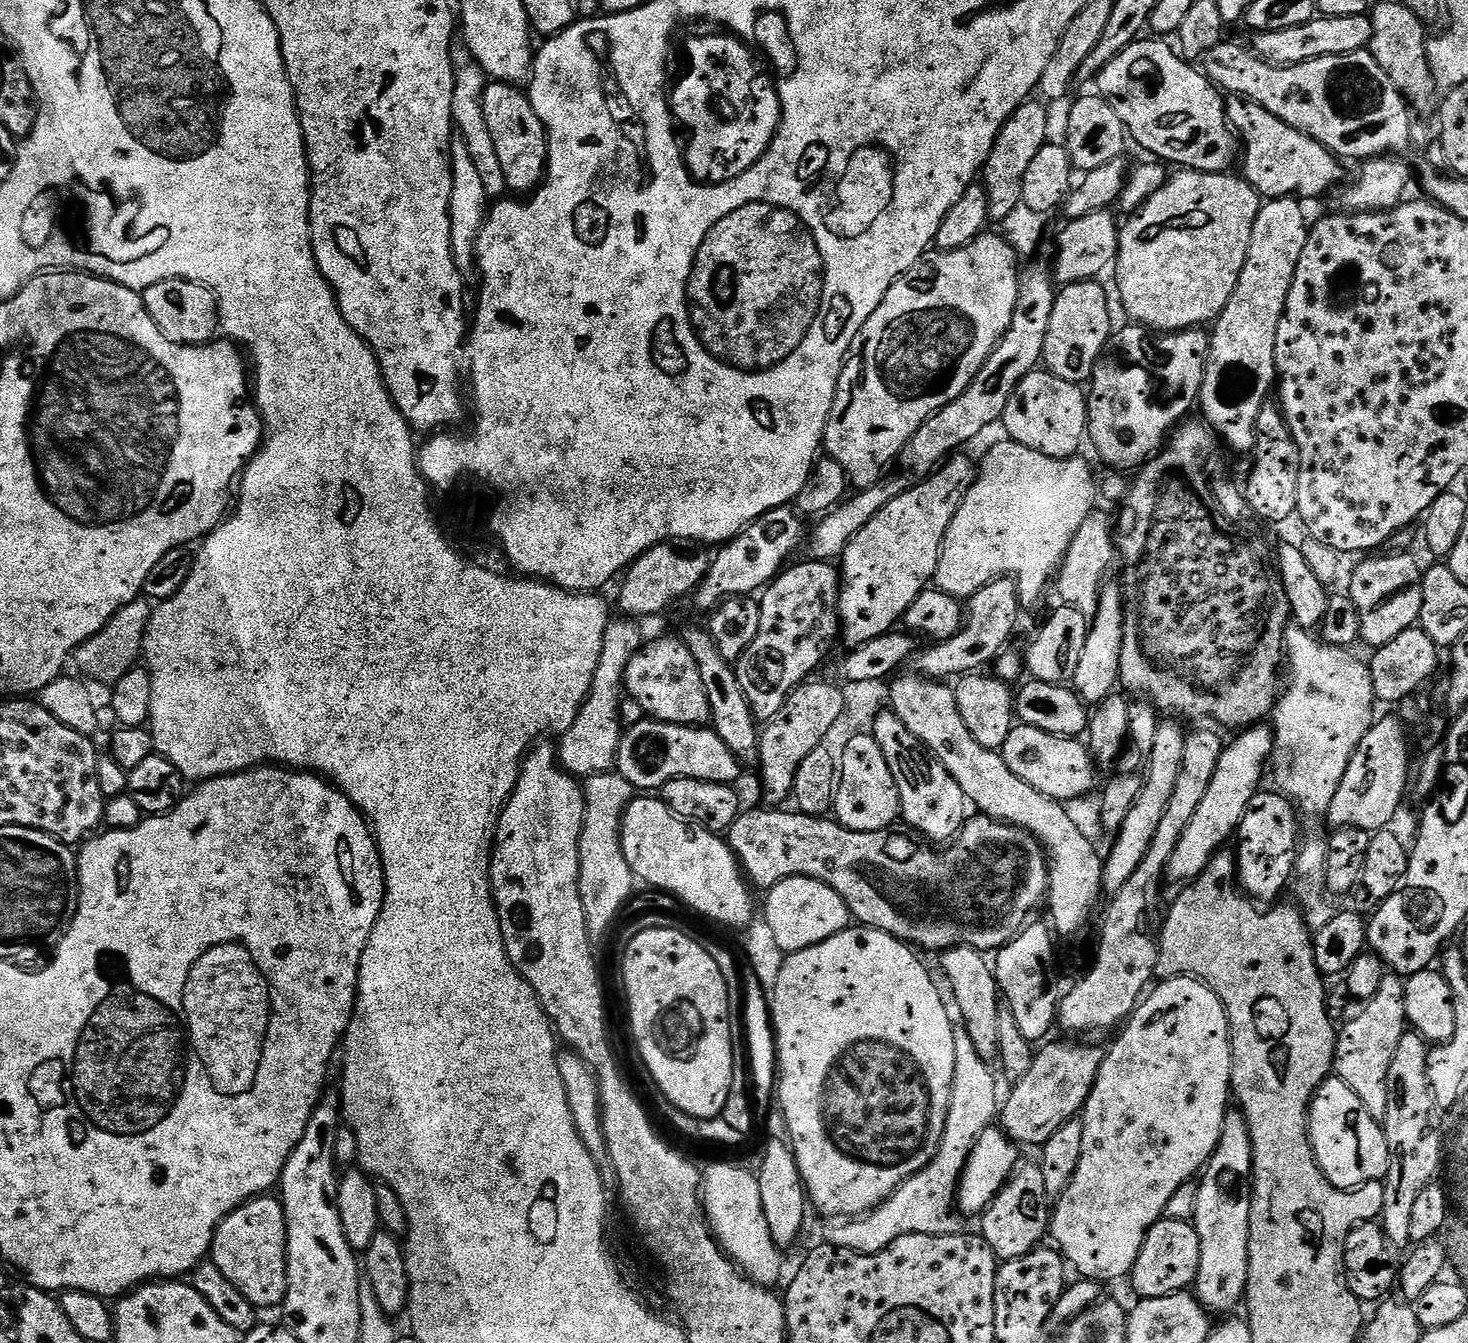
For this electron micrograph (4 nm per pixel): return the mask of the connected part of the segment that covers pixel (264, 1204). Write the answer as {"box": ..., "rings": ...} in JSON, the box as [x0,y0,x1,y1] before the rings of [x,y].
{"box":[210,1194,288,1309],"rings":[[[265,1194],[235,1208],[216,1227],[210,1259],[256,1309],[279,1309],[288,1289],[288,1227],[283,1203],[275,1195]]]}

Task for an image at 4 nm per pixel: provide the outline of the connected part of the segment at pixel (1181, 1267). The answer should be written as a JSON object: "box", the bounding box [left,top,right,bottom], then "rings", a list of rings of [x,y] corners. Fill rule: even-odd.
{"box":[1132,1218,1200,1300],"rings":[[[1167,1218],[1159,1220],[1146,1234],[1146,1242],[1142,1242],[1142,1250],[1132,1267],[1132,1288],[1137,1292],[1137,1297],[1145,1300],[1191,1289],[1196,1283],[1199,1257],[1200,1243],[1192,1223]]]}

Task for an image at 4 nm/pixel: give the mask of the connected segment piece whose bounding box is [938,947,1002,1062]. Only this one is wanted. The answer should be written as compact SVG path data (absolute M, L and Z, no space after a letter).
M945 948L939 953L940 968L952 987L952 996L956 999L956 1008L970 1034L978 1054L983 1060L992 1062L998 1057L998 1010L1001 1006L1000 987L996 983L996 974L989 957L974 948Z

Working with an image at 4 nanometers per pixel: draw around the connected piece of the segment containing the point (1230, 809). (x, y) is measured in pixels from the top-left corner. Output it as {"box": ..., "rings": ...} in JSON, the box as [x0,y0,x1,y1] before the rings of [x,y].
{"box":[1166,723,1274,882],"rings":[[[1267,723],[1253,724],[1241,731],[1233,744],[1229,743],[1218,758],[1218,770],[1214,770],[1214,779],[1198,810],[1194,810],[1194,818],[1190,818],[1190,826],[1178,838],[1178,846],[1170,858],[1166,876],[1179,882],[1191,882],[1202,875],[1212,857],[1225,847],[1228,839],[1233,839],[1239,829],[1242,818],[1250,806],[1256,793],[1261,791],[1260,779],[1266,776],[1266,765],[1272,759],[1274,747],[1274,732]]]}

